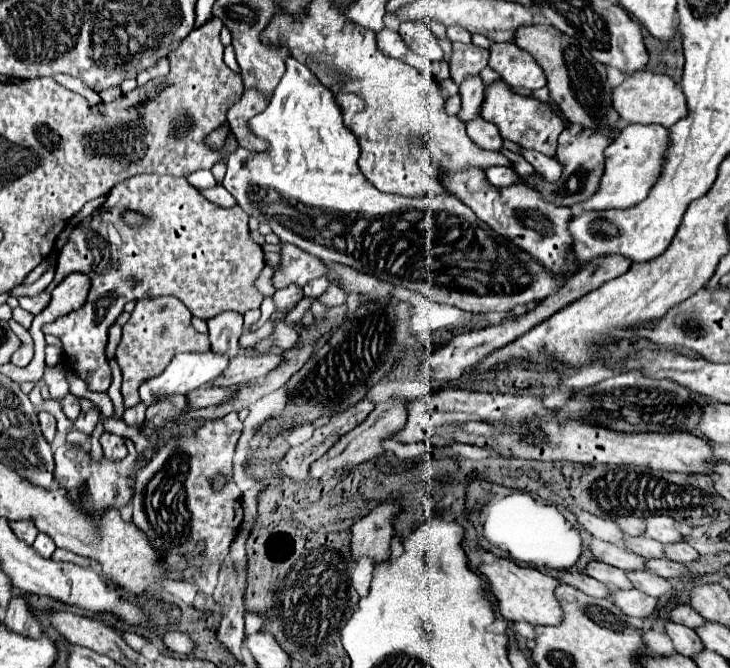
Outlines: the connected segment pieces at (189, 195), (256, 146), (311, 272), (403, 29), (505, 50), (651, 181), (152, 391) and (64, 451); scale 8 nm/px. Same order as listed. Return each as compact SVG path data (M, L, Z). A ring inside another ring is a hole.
M135 175L121 185L111 189L109 199L105 205L93 213L91 217L83 219L83 223L77 229L85 229L83 237L79 239L77 235L71 235L67 245L61 249L59 259L57 259L57 269L55 277L49 283L49 287L35 295L35 297L19 297L19 305L33 313L39 315L51 301L51 291L69 275L75 271L81 271L89 275L91 279L91 289L85 305L81 309L75 309L53 323L43 325L43 333L51 333L61 339L63 343L63 353L65 353L65 367L73 375L81 377L87 383L89 391L97 393L107 393L113 377L111 377L111 367L105 355L107 347L107 335L109 327L115 323L115 319L123 313L125 303L129 301L139 301L145 297L161 297L161 295L173 295L181 299L187 309L191 311L193 317L201 319L211 319L217 313L223 311L235 311L235 313L245 313L249 309L259 309L263 295L255 289L255 281L265 267L263 261L263 249L259 243L255 243L249 235L249 225L247 225L247 213L239 209L237 205L231 209L221 209L219 205L209 203L197 189L193 189L185 177L169 177L169 175ZM125 211L137 211L143 215L147 221L139 227L129 227L123 221Z
M249 89L249 91L243 91L241 99L235 105L231 105L227 111L229 127L235 133L239 145L245 149L251 149L253 153L265 151L267 145L265 141L261 141L261 137L253 137L253 133L249 133L249 119L265 111L267 103L269 103L269 97L265 97L265 93L257 93L257 89Z
M283 243L281 259L283 259L281 269L275 271L275 277L273 277L273 283L277 289L287 287L291 283L307 285L307 281L327 275L327 265L319 257L313 257L311 253L305 253L295 245Z
M403 21L399 27L399 33L409 49L405 59L400 60L419 71L422 71L424 65L439 82L450 78L449 64L444 60L443 51L439 47L435 35L429 31L429 27L425 23Z
M493 43L489 53L489 67L497 71L507 85L525 87L531 91L545 87L547 79L543 69L515 43Z
M627 125L617 139L605 149L605 171L599 181L599 189L593 197L581 203L583 211L605 211L605 209L627 209L643 201L649 189L655 185L665 147L669 145L669 131L661 125Z
M215 351L179 353L177 357L173 357L169 367L161 375L151 377L149 381L143 381L139 385L141 401L145 401L145 405L151 405L155 395L159 397L171 393L187 395L189 391L195 391L211 383L217 375L223 373L227 363L229 357Z
M129 441L129 455L121 461L109 461L103 457L101 461L93 461L89 451L85 451L79 445L63 443L55 449L55 479L61 487L69 489L69 497L77 501L77 505L85 507L89 513L101 513L101 509L121 509L127 505L133 497L133 489L129 489L129 483L133 481L133 467L135 467L135 447Z

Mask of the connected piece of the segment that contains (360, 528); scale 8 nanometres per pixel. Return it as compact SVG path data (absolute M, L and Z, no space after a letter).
M387 501L351 527L351 555L355 561L361 557L369 557L377 565L389 561L389 543L393 539L391 519L397 509L395 503Z

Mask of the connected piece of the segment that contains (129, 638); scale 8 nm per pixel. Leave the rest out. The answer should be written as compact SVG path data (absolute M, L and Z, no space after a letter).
M127 631L127 633L123 633L123 639L125 639L135 651L141 651L141 649L147 645L147 641L145 641L139 633L135 633L135 631Z

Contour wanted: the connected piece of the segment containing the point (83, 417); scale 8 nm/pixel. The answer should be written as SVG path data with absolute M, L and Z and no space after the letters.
M93 407L93 409L89 409L89 411L81 411L81 415L77 417L77 421L75 421L73 425L75 425L79 431L91 433L91 431L95 429L97 421L99 421L99 415L101 415L99 407Z

